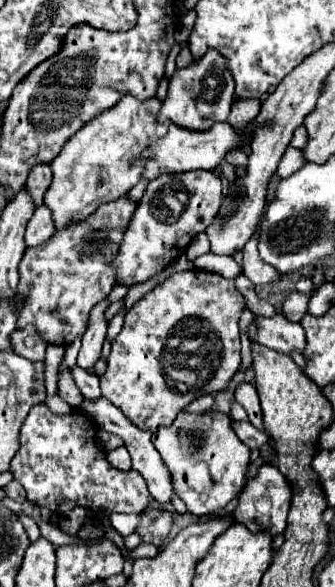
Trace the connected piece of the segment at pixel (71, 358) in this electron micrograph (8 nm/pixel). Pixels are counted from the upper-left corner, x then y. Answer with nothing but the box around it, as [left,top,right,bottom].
[59,337,81,372]

